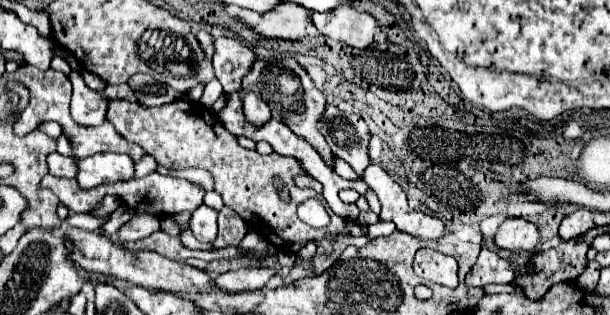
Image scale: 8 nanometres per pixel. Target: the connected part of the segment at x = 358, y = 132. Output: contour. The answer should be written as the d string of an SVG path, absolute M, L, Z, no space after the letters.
M327 106L317 128L325 136L331 152L351 164L351 168L361 176L369 166L369 130L365 120L359 114L347 114L335 106Z

